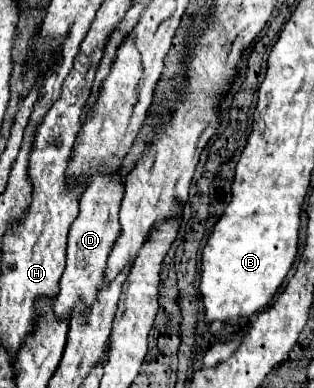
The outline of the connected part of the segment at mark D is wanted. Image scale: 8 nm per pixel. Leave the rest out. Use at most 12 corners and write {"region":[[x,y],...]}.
{"region":[[94,175],[70,225],[58,321],[92,305],[120,233],[124,185]]}

